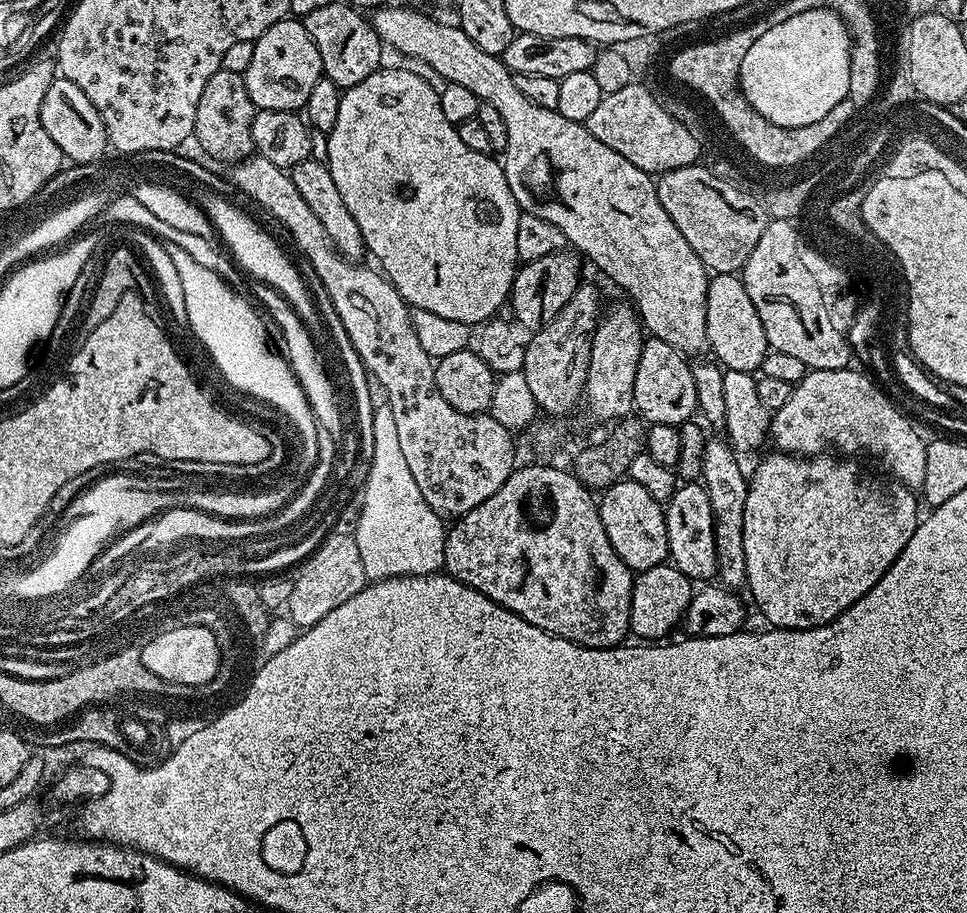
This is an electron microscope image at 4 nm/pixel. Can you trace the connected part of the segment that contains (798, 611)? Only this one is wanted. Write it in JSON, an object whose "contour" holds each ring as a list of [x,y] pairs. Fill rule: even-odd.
{"contour":[[[775,454],[776,456],[768,456],[756,468],[756,473],[751,473],[748,482],[748,493],[746,494],[746,510],[744,511],[744,521],[742,522],[742,550],[746,550],[746,576],[748,582],[746,592],[752,595],[752,600],[756,603],[756,608],[769,621],[767,622],[773,628],[817,628],[823,624],[828,624],[831,620],[837,620],[842,613],[850,606],[854,606],[854,602],[858,602],[858,598],[862,598],[862,594],[866,594],[878,582],[878,578],[882,578],[882,574],[886,574],[886,570],[890,570],[890,566],[898,558],[898,554],[902,554],[902,550],[906,546],[906,542],[910,542],[910,538],[914,534],[918,523],[918,515],[916,516],[916,500],[918,504],[918,496],[913,489],[908,488],[905,484],[900,483],[895,478],[887,478],[888,480],[871,480],[868,476],[860,473],[860,468],[855,464],[855,459],[841,458],[836,454],[821,454],[819,456],[793,456],[791,454]]]}

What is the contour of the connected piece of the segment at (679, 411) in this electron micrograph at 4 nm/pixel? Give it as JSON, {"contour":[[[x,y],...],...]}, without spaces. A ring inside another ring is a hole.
{"contour":[[[655,338],[645,339],[642,354],[638,358],[638,374],[634,374],[634,408],[648,424],[679,426],[697,415],[692,364],[684,360],[687,360],[685,353],[679,352],[674,346]]]}

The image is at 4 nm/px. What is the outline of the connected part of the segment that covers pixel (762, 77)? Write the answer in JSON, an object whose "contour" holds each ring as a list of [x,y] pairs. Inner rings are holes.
{"contour":[[[811,8],[770,26],[742,58],[740,94],[754,111],[775,126],[818,122],[847,97],[852,39],[836,12]]]}

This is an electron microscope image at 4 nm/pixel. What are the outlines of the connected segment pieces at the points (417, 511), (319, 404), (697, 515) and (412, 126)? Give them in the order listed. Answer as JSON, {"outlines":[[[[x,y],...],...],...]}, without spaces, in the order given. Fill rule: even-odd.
{"outlines":[[[[372,378],[369,379],[368,388],[375,445],[371,453],[370,474],[362,484],[362,501],[358,506],[360,517],[354,527],[358,554],[362,554],[362,566],[372,582],[395,576],[431,576],[439,573],[444,566],[445,521],[426,504],[406,466],[384,386]]],[[[257,283],[255,287],[255,303],[263,309],[267,319],[271,323],[277,324],[281,328],[282,335],[286,338],[286,346],[283,351],[286,353],[286,359],[292,368],[292,373],[296,376],[296,381],[300,384],[300,389],[304,391],[304,397],[312,408],[312,414],[316,417],[317,425],[325,433],[328,431],[332,435],[332,438],[339,437],[340,414],[337,404],[338,396],[332,389],[331,378],[328,376],[328,372],[324,366],[321,352],[315,342],[311,340],[311,334],[307,332],[306,326],[300,321],[298,314],[292,309],[287,299],[280,292],[262,283]]],[[[684,482],[676,489],[676,493],[668,499],[664,510],[666,518],[666,532],[668,534],[668,554],[671,563],[675,564],[682,574],[686,574],[693,582],[708,582],[717,575],[718,554],[716,553],[716,539],[714,538],[714,510],[710,510],[710,494],[700,482]]],[[[381,67],[370,78],[362,78],[358,86],[350,86],[340,93],[338,102],[338,122],[334,122],[334,130],[326,133],[328,138],[327,166],[330,178],[334,178],[334,186],[338,186],[338,194],[342,194],[342,202],[346,202],[346,210],[354,214],[354,222],[358,222],[358,230],[362,230],[364,247],[377,260],[379,271],[387,277],[389,283],[396,288],[405,303],[413,309],[430,311],[451,322],[460,322],[469,326],[480,326],[493,319],[500,307],[509,303],[512,295],[512,283],[516,277],[516,269],[520,255],[518,254],[518,218],[520,207],[516,205],[514,194],[510,194],[510,182],[506,182],[503,163],[495,155],[478,154],[478,150],[470,150],[458,138],[456,125],[451,124],[442,114],[440,93],[428,80],[423,80],[416,72],[408,68]]]]}

